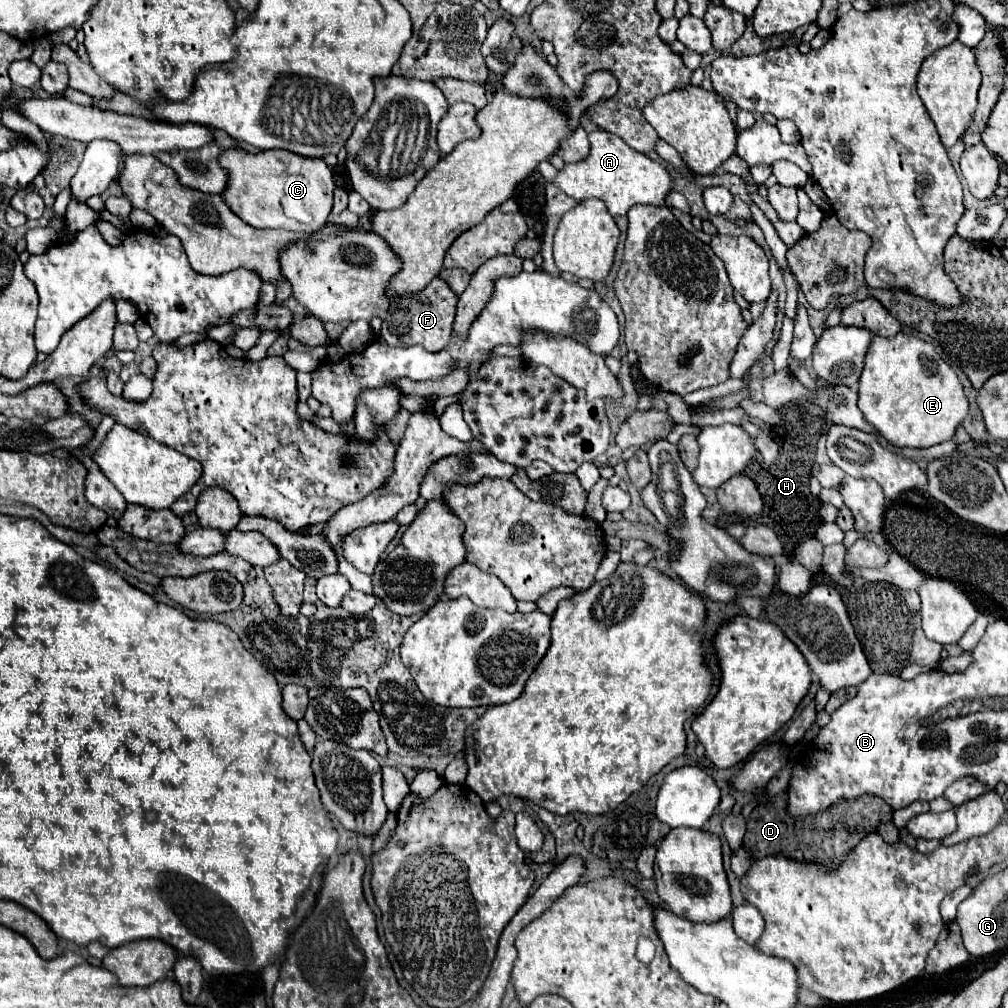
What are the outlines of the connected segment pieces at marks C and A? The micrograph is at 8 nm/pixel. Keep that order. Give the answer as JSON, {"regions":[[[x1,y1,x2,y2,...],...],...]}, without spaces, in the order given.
{"regions":[[[227,149,221,155,221,167,229,171,229,185,223,193,225,203,235,215,257,229,319,231,333,207,333,173,323,159,307,159,291,151,249,153]],[[607,131,589,133,591,151,579,163,565,165,557,179,553,181,575,201,585,201,591,197,601,199,607,205,607,211,617,215,627,215,633,205,655,205,663,207,665,197,673,191,673,177,661,163,653,161,649,155,643,155,631,149,623,139]]]}

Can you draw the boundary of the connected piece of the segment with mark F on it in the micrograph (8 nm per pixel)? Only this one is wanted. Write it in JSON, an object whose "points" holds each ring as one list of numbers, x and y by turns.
{"points":[[438,275,421,291,413,297,401,297,397,303,391,305,387,315,383,317,381,339,391,347,411,347,411,345,425,345,427,351,437,353,451,341,451,327,455,319,457,295,451,287]]}

